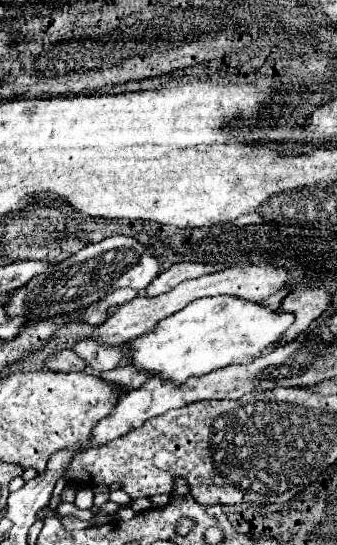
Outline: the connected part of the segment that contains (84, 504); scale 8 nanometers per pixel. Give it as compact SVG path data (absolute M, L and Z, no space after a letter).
M79 489L76 493L75 505L81 509L91 509L93 506L94 493L90 489Z

